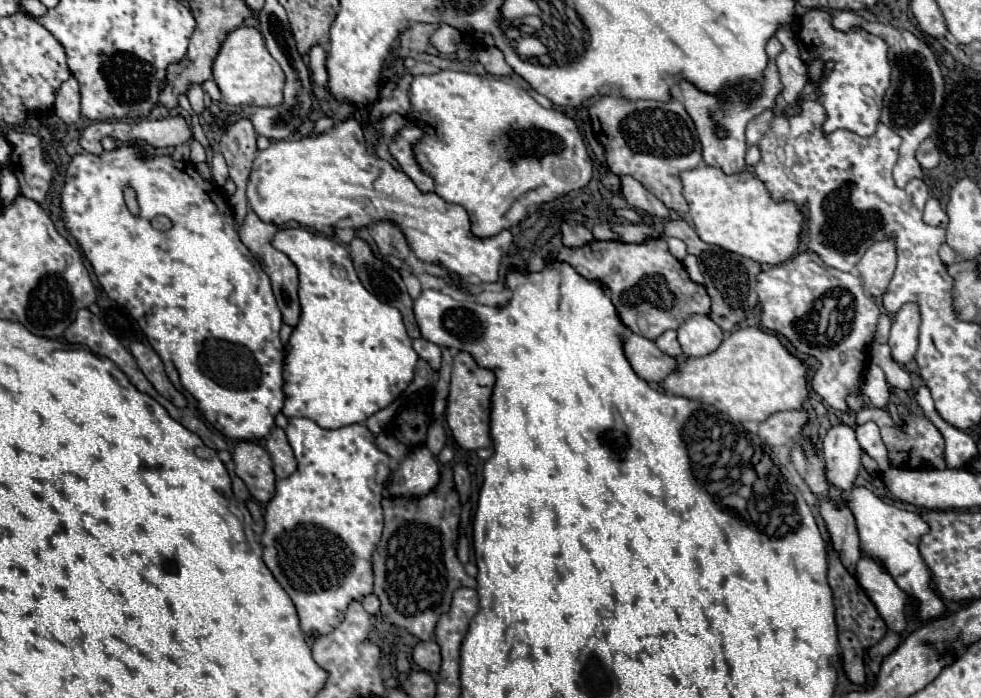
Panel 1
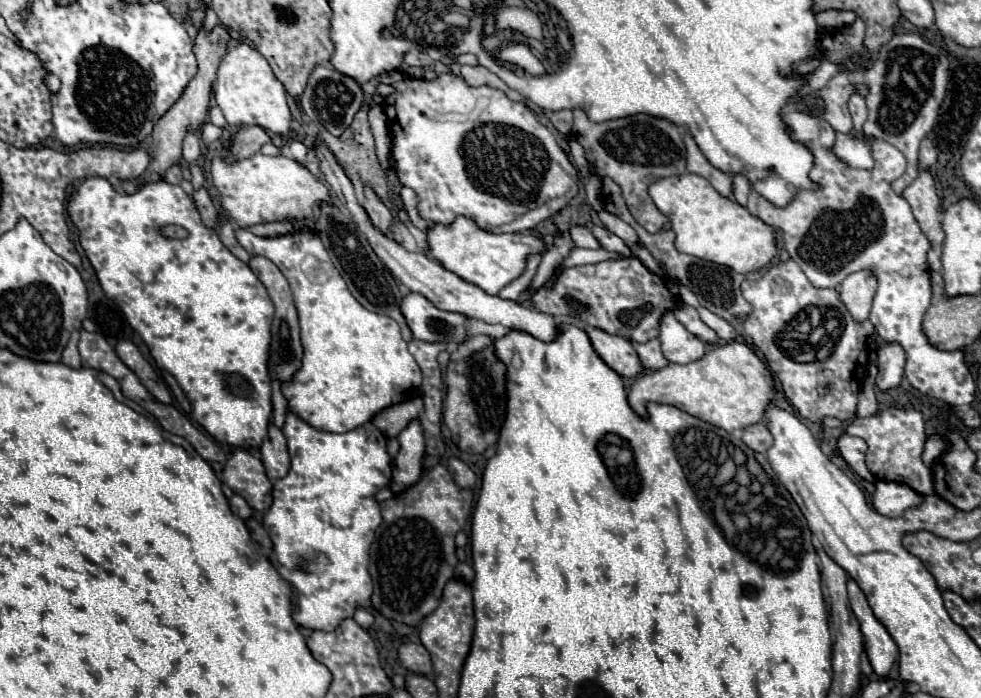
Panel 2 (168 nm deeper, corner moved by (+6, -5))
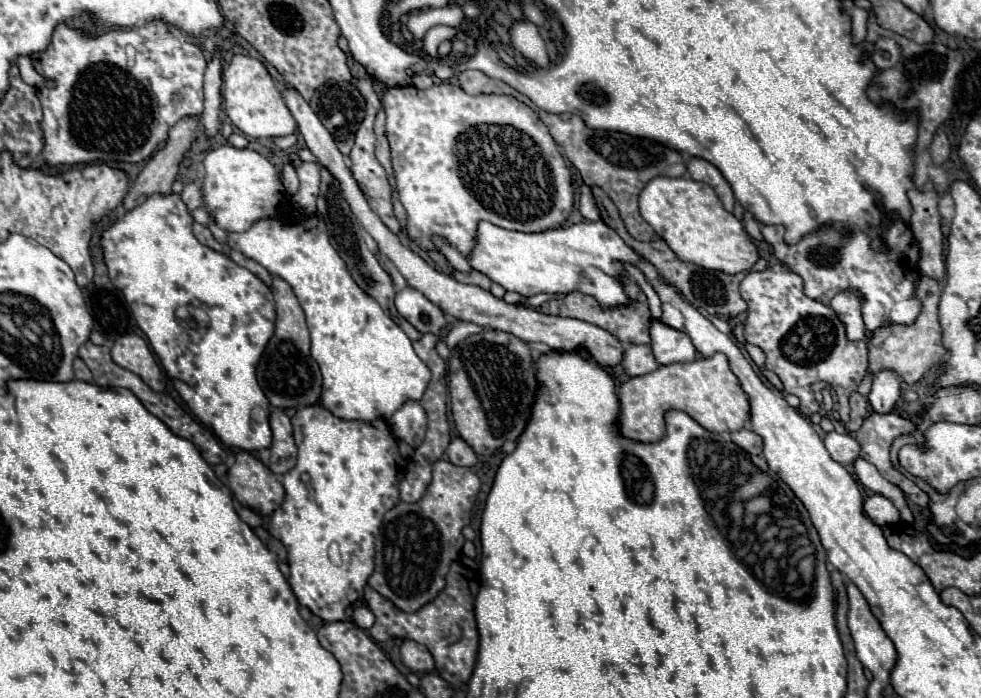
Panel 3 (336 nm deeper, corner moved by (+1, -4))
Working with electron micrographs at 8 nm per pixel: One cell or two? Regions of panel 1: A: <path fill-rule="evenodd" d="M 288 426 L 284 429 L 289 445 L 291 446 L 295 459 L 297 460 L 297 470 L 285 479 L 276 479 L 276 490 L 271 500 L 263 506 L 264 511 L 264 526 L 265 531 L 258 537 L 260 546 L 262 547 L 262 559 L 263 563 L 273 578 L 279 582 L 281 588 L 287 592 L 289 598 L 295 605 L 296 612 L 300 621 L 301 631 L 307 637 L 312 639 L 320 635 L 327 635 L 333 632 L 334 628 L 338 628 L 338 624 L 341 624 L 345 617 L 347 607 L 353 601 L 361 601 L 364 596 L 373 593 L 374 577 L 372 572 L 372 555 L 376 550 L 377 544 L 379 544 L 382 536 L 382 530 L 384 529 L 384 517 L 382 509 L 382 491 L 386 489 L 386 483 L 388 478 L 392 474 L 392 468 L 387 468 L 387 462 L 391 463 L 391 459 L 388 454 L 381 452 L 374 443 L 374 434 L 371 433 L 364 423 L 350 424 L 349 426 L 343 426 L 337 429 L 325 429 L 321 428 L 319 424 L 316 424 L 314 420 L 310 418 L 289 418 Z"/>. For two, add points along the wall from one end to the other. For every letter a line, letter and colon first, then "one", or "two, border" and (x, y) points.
A: one

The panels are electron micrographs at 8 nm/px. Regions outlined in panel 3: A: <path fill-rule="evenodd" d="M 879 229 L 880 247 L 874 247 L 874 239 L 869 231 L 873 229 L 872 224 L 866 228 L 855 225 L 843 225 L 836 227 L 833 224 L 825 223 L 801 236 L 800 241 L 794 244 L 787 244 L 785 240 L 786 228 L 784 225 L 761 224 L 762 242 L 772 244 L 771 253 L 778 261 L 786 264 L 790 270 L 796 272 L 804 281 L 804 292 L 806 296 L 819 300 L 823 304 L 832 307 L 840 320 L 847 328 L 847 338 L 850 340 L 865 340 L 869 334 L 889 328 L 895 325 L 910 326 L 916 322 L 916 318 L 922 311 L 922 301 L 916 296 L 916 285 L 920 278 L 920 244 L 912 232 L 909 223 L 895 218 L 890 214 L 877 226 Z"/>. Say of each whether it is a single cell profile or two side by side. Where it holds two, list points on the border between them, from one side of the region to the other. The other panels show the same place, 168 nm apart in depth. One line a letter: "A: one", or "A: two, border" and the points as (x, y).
A: two, border (829, 304), (843, 289), (854, 288), (862, 297), (861, 316), (868, 334)

